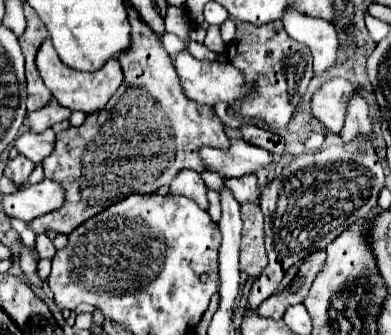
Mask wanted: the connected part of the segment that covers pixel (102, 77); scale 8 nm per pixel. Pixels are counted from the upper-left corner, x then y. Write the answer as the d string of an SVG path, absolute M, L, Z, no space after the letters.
M47 37L43 41L43 45L39 47L35 63L37 63L39 75L43 77L43 83L53 93L53 97L63 107L69 107L73 111L81 109L87 115L97 111L97 109L103 109L105 103L109 101L109 97L119 89L119 85L123 81L123 71L121 71L121 65L119 65L117 59L107 61L107 65L103 65L103 69L97 69L95 73L83 73L83 71L77 71L77 69L71 69L71 67L63 65L63 61L59 61L59 55L55 53L55 49L51 45L51 37Z

